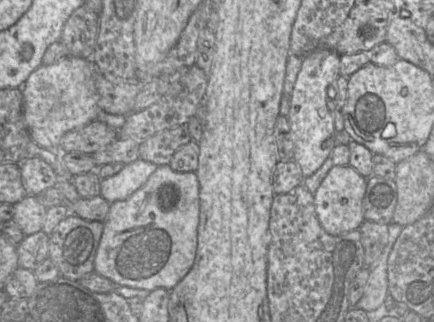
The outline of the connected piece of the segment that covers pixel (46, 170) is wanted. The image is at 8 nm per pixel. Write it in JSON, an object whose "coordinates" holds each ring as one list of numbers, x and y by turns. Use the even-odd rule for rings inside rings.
{"coordinates":[[34,157,16,164,19,165,22,184,28,196,37,196,61,180,54,169,41,158]]}

